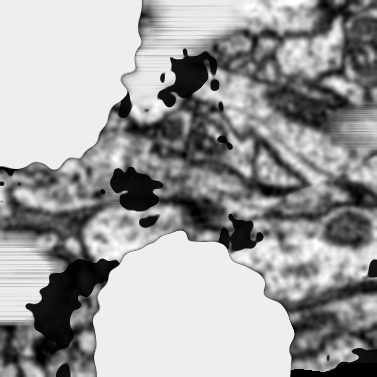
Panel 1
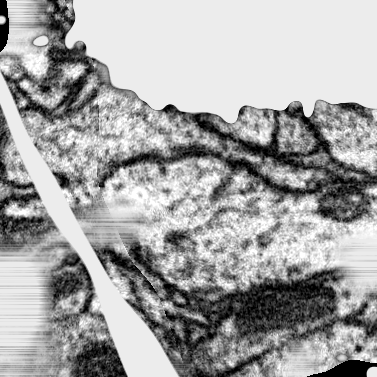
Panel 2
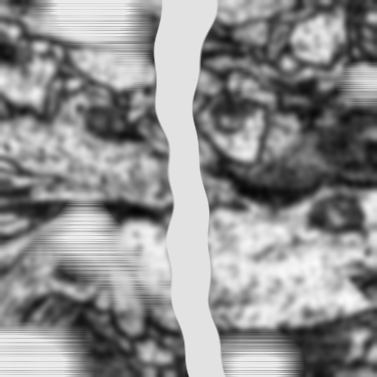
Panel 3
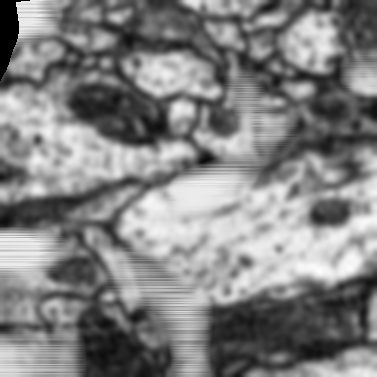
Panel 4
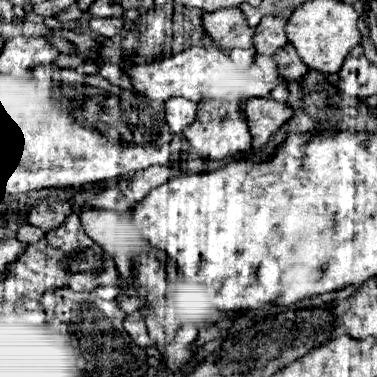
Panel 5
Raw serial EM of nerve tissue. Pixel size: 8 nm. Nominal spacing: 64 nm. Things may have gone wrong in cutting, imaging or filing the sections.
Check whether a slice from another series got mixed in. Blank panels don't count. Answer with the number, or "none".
none

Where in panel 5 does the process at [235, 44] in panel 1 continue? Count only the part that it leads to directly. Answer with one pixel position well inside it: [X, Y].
[229, 28]

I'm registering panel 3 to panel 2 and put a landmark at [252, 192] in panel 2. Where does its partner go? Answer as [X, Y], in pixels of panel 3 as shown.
[266, 243]

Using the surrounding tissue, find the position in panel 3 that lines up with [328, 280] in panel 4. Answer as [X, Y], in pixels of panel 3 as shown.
[344, 309]

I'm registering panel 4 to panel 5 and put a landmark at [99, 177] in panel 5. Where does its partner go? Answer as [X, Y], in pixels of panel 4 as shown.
[94, 184]

